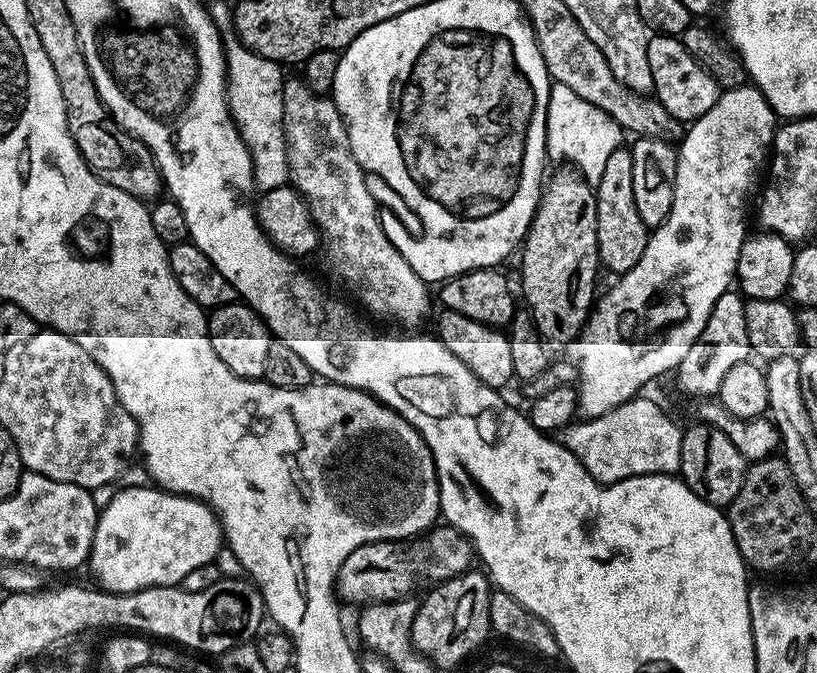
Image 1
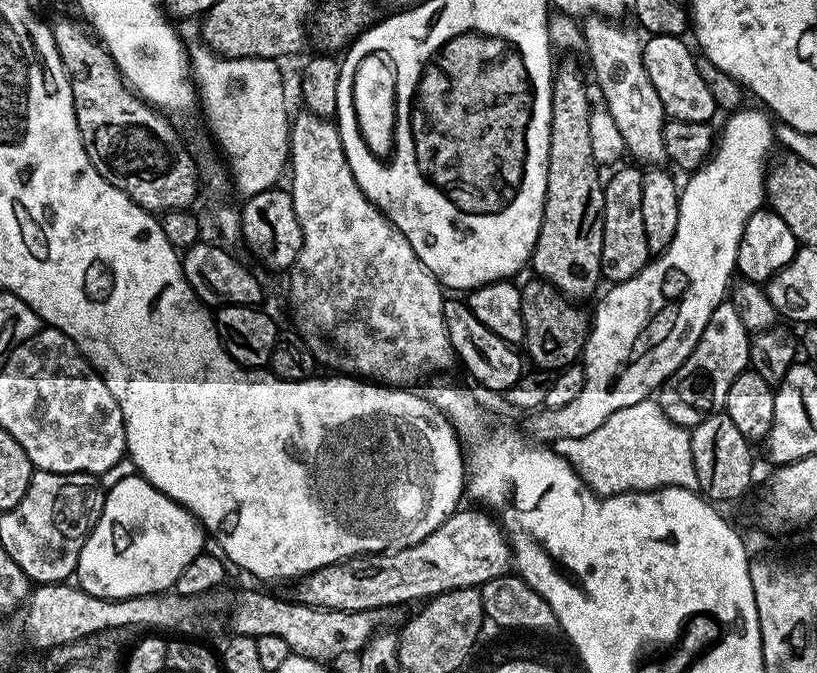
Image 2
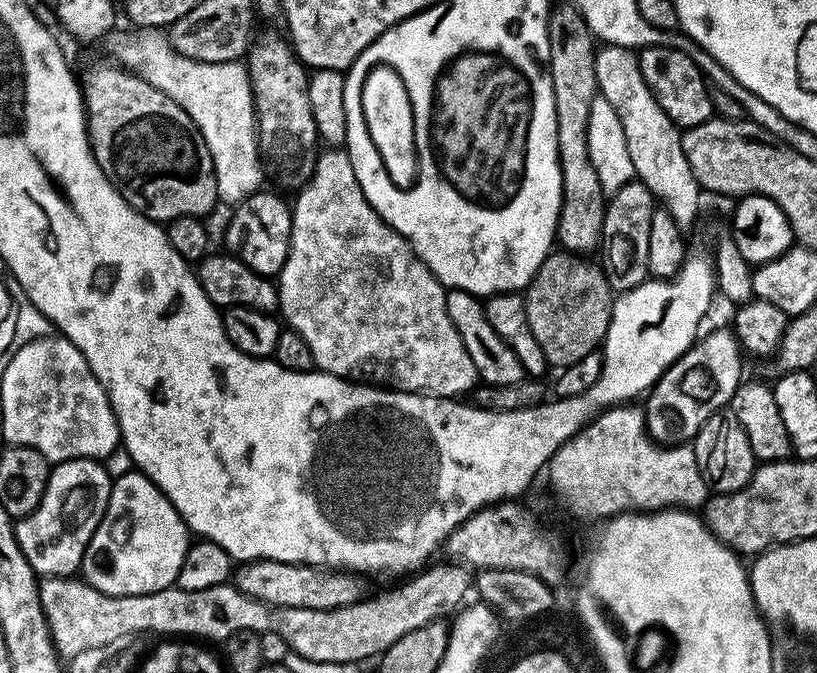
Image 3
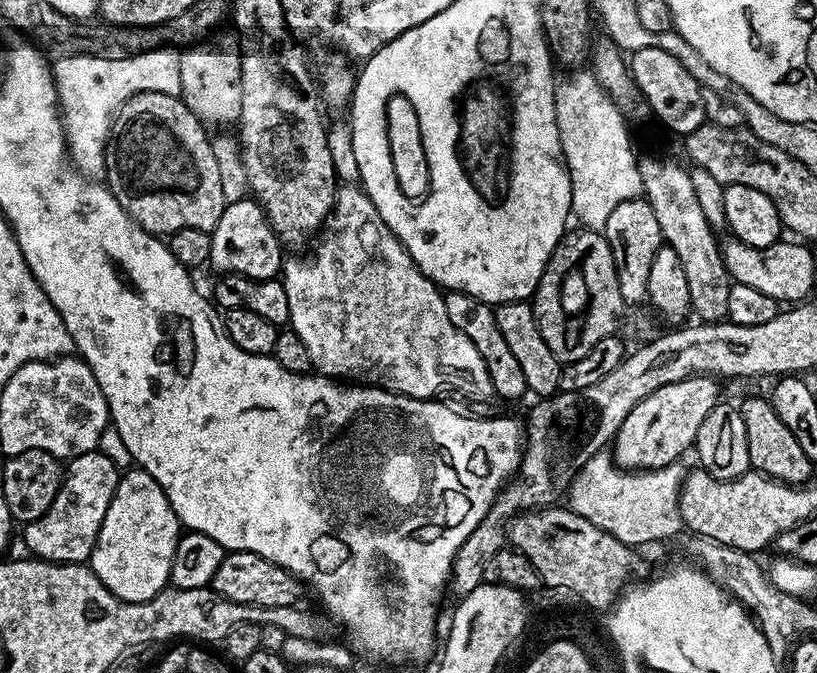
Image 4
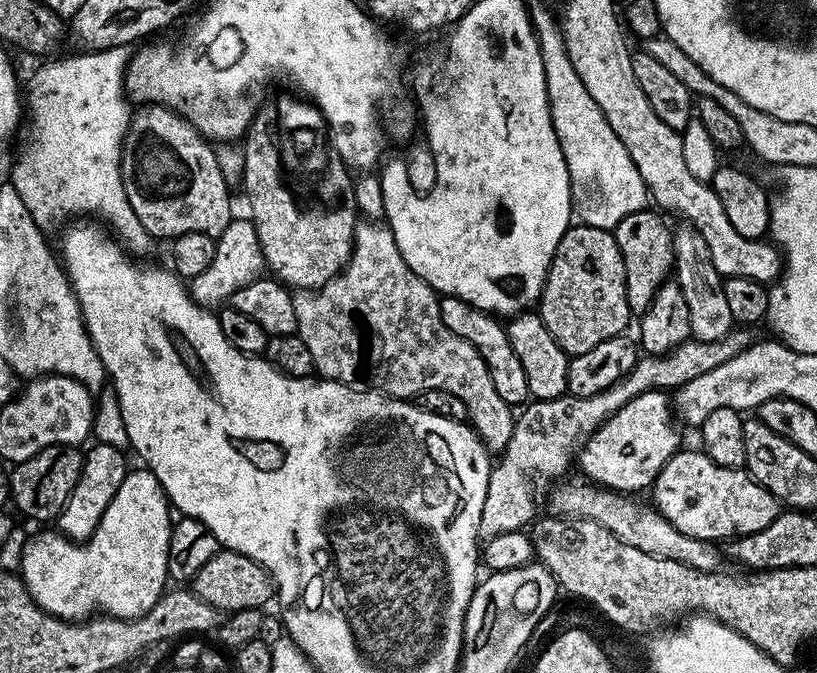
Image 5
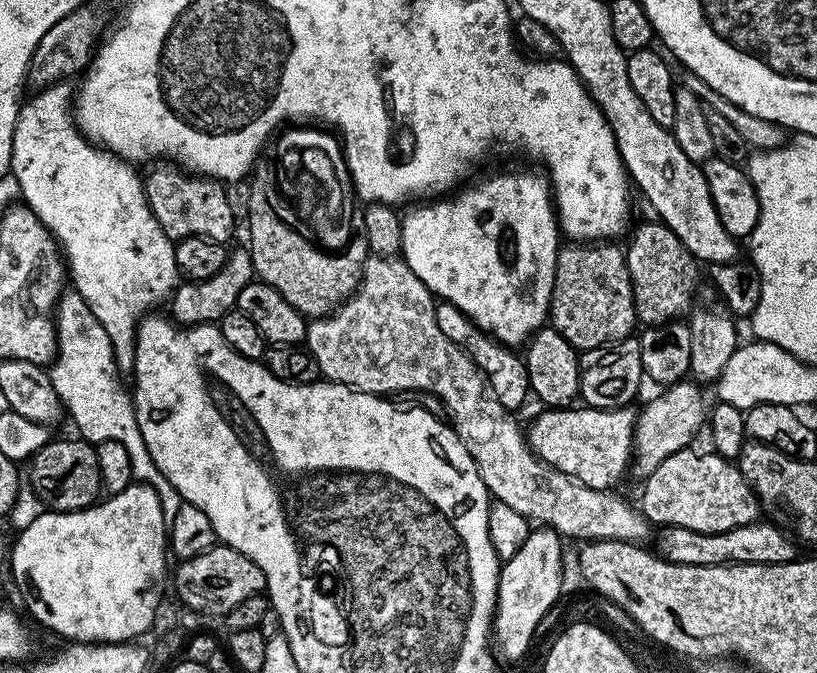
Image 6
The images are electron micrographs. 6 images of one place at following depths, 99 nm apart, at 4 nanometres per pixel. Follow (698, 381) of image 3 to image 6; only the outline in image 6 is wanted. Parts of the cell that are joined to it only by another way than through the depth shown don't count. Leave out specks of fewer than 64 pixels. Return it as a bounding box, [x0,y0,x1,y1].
[526,406,637,489]

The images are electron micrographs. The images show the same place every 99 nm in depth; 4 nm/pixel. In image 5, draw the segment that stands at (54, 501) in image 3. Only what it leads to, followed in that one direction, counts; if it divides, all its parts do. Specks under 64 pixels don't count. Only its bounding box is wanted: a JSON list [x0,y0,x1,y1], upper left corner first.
[54,444,130,542]

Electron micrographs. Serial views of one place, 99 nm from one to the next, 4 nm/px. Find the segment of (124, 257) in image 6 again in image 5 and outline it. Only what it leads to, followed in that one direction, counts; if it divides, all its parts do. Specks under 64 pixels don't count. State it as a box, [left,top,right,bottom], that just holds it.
[10,47,154,253]

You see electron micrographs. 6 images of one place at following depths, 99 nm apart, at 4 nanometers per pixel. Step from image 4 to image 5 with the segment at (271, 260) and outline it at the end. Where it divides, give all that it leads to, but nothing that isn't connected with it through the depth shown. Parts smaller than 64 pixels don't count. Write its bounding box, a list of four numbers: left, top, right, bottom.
[190,218,265,310]

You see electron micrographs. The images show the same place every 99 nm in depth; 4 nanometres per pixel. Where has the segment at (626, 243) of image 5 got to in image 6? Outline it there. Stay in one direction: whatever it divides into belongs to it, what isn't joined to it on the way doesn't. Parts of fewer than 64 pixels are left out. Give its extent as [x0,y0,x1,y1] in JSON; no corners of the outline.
[626,222,700,325]

